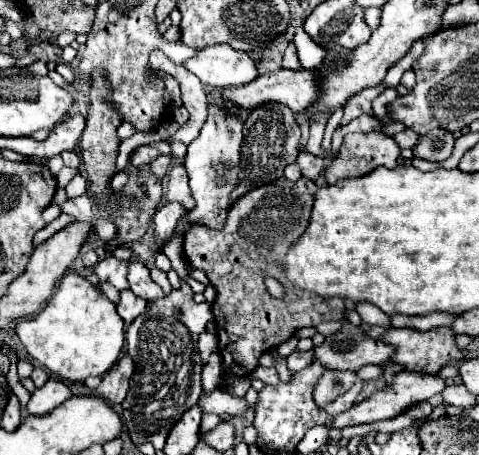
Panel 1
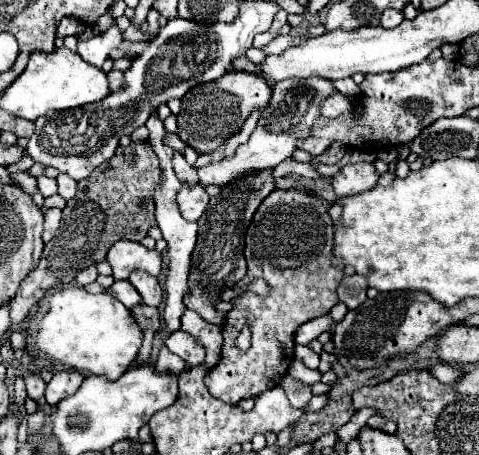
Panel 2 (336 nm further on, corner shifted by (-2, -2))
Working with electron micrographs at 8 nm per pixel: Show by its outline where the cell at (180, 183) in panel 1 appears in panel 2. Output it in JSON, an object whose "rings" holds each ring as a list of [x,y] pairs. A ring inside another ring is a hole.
{"rings":[[[201,184],[183,186],[177,194],[177,204],[179,204],[181,214],[187,220],[199,220],[199,216],[205,212],[209,204],[209,196]]]}

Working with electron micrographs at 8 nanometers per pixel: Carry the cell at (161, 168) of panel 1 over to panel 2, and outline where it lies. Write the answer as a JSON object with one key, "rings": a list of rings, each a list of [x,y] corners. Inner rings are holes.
{"rings":[[[313,76],[313,78],[291,78],[277,82],[273,88],[273,98],[271,104],[263,110],[251,138],[247,144],[237,148],[235,156],[231,160],[221,160],[221,162],[211,162],[209,166],[197,168],[199,172],[199,182],[203,186],[207,184],[217,184],[225,186],[233,178],[243,176],[247,172],[255,172],[255,168],[275,168],[279,162],[287,160],[293,156],[297,150],[297,142],[311,136],[315,120],[321,116],[321,104],[335,94],[335,86],[331,80]]]}

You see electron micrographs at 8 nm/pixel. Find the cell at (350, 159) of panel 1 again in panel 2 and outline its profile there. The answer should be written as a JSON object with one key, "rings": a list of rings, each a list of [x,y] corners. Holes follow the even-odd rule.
{"rings":[[[357,162],[339,168],[339,172],[331,178],[331,184],[337,196],[353,196],[371,190],[379,182],[379,178],[381,176],[371,162]]]}

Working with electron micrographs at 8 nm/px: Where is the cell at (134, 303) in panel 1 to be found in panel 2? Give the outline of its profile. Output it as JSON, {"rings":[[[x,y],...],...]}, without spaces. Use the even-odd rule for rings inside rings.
{"rings":[[[119,280],[119,282],[113,282],[113,286],[109,288],[109,292],[115,296],[115,298],[119,298],[123,304],[125,304],[125,308],[135,308],[137,304],[141,304],[141,296],[139,296],[139,292],[127,282],[127,280]]]}

